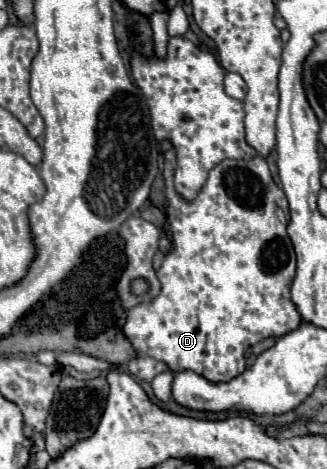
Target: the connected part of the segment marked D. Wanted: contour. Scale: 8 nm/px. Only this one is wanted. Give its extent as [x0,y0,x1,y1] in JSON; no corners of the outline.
[123,150,302,382]

